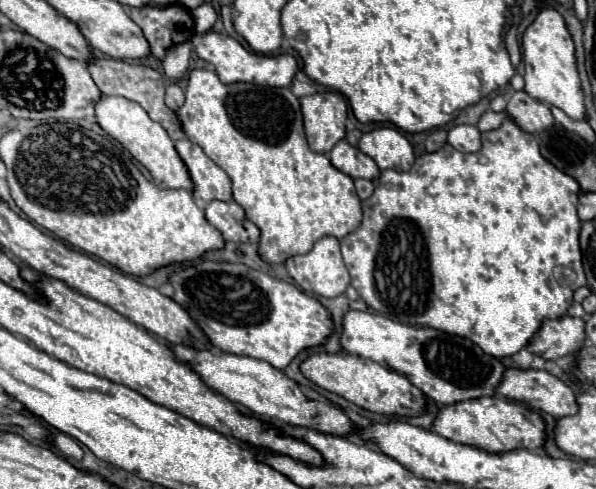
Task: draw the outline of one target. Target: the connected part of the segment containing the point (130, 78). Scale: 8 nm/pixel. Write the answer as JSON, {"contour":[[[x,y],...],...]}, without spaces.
{"contour":[[[97,58],[93,62],[87,64],[87,70],[91,74],[91,78],[95,80],[95,84],[99,86],[99,90],[105,96],[123,96],[127,100],[133,100],[137,104],[141,104],[141,108],[145,108],[145,112],[149,114],[151,120],[159,122],[171,140],[181,140],[185,138],[185,130],[177,118],[177,114],[167,108],[165,104],[165,84],[159,72],[155,72],[153,68],[145,66],[145,64],[135,64],[135,62],[125,62],[125,60],[105,60],[105,58]]]}

